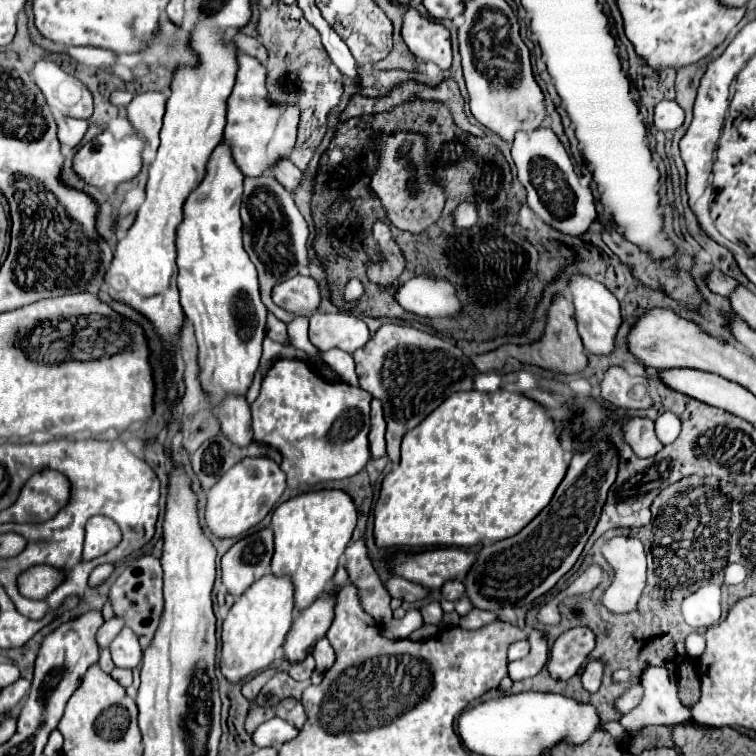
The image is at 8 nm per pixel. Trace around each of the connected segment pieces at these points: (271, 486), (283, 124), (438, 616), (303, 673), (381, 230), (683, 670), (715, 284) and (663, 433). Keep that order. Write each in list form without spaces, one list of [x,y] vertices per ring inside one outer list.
[[[244,458],[232,470],[228,470],[216,486],[208,490],[208,502],[204,512],[206,528],[218,538],[240,538],[272,510],[286,488],[286,476],[276,462],[266,458]]]
[[[236,52],[236,56],[238,56],[238,74],[226,106],[228,124],[224,128],[224,142],[230,146],[234,162],[238,164],[244,176],[262,176],[276,160],[286,158],[290,154],[296,140],[300,110],[296,106],[270,102],[264,88],[266,68],[256,58],[244,52]]]
[[[430,602],[428,606],[420,608],[420,614],[424,618],[424,624],[440,624],[444,612],[442,612],[442,608],[440,608],[438,602]]]
[[[308,656],[308,658],[304,660],[304,664],[300,662],[300,664],[296,664],[294,668],[292,668],[292,666],[288,666],[288,672],[290,672],[290,676],[294,676],[296,680],[310,680],[310,676],[312,676],[314,668],[316,668],[314,658],[312,658],[312,656]]]
[[[376,220],[372,226],[372,234],[378,250],[382,252],[382,262],[372,262],[366,266],[368,278],[378,286],[396,284],[400,272],[404,270],[404,256],[390,232],[390,226],[382,220]]]
[[[686,660],[684,664],[678,666],[678,696],[682,700],[682,704],[686,706],[694,706],[700,698],[700,680],[698,680],[698,668],[694,664],[694,660]]]
[[[714,270],[714,272],[708,276],[708,286],[710,286],[712,292],[716,292],[716,294],[728,298],[740,284],[738,284],[734,278],[722,274],[720,270]]]
[[[664,412],[656,420],[656,436],[658,436],[658,440],[664,446],[668,446],[668,444],[672,444],[678,438],[678,434],[680,434],[680,420],[678,420],[678,416],[672,414],[672,412]]]

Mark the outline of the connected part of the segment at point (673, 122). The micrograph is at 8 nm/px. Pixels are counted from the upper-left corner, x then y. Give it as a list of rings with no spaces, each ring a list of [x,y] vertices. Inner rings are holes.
[[[662,100],[654,108],[654,126],[662,132],[676,130],[684,122],[684,110],[674,100]]]

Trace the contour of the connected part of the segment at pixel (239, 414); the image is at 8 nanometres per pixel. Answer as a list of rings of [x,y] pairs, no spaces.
[[[228,396],[218,410],[220,430],[234,446],[250,446],[252,444],[252,420],[250,406],[246,398]]]

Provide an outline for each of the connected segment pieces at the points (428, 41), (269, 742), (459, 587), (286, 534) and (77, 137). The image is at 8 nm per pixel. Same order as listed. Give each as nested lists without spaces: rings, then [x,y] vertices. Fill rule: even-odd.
[[[410,8],[404,16],[402,38],[412,50],[412,54],[424,62],[434,62],[442,70],[448,70],[452,64],[452,46],[450,32],[444,24],[420,18],[420,14]]]
[[[272,718],[264,724],[260,724],[256,728],[256,732],[252,734],[252,738],[258,748],[266,748],[266,746],[280,748],[284,742],[296,738],[296,734],[298,734],[296,726],[292,726],[290,722],[284,722],[282,718]]]
[[[458,580],[446,582],[446,584],[444,584],[444,588],[442,588],[442,596],[444,596],[446,600],[452,600],[452,602],[460,600],[460,598],[464,596],[464,584],[462,584],[462,582],[458,582]]]
[[[322,490],[300,494],[280,504],[272,514],[274,556],[270,572],[276,576],[290,576],[294,584],[294,612],[306,610],[328,588],[340,556],[352,538],[356,526],[356,506],[346,492]]]
[[[58,116],[56,124],[58,124],[60,142],[66,142],[68,146],[78,146],[80,140],[84,138],[84,134],[86,134],[86,128],[88,128],[88,122],[80,120],[80,118],[62,118],[62,116]]]

